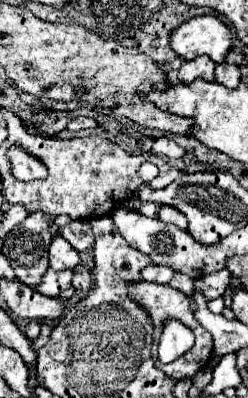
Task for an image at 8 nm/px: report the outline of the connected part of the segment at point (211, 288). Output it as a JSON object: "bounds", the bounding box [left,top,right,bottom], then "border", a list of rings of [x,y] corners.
{"bounds":[194,268,230,300],"border":[[[224,268],[220,272],[216,272],[216,274],[210,274],[210,276],[204,276],[204,278],[196,278],[194,280],[194,290],[204,294],[206,300],[214,300],[214,298],[224,296],[228,284],[230,284],[230,272]]]}

